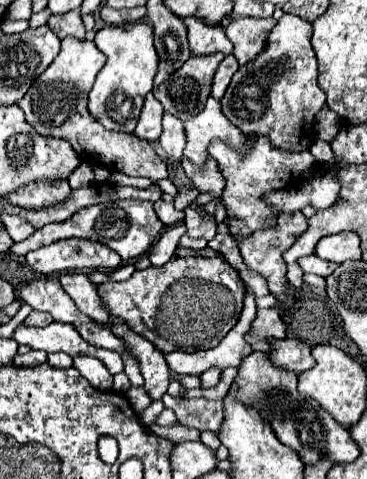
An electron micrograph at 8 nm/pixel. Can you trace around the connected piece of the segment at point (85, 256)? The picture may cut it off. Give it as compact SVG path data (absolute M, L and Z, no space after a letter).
M87 239L55 241L37 251L29 251L25 259L29 267L41 275L55 275L63 271L111 271L121 265L115 251Z

